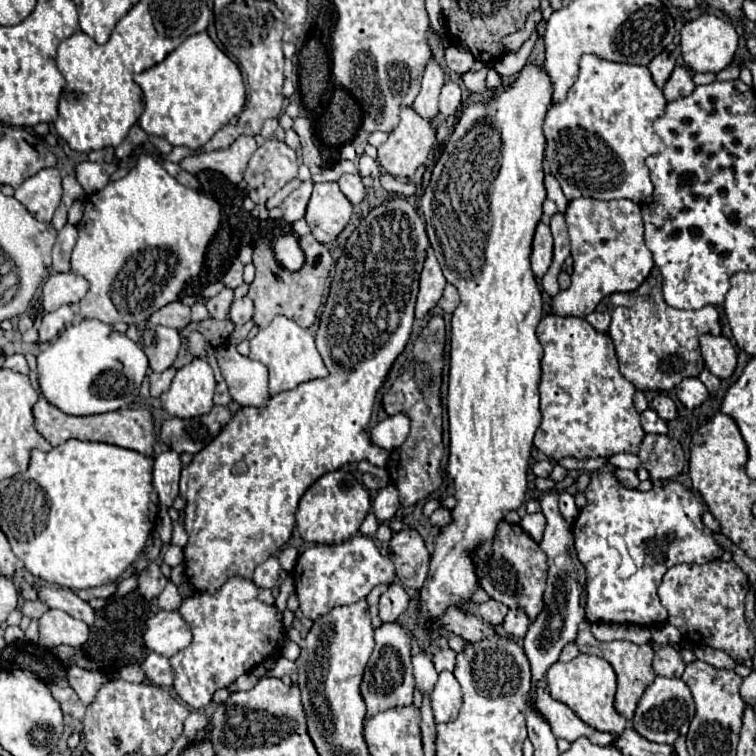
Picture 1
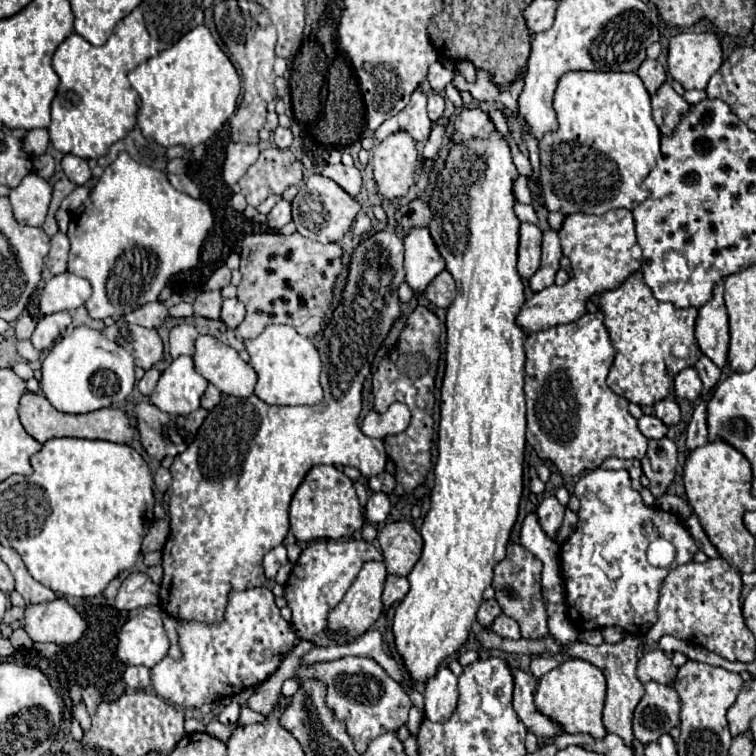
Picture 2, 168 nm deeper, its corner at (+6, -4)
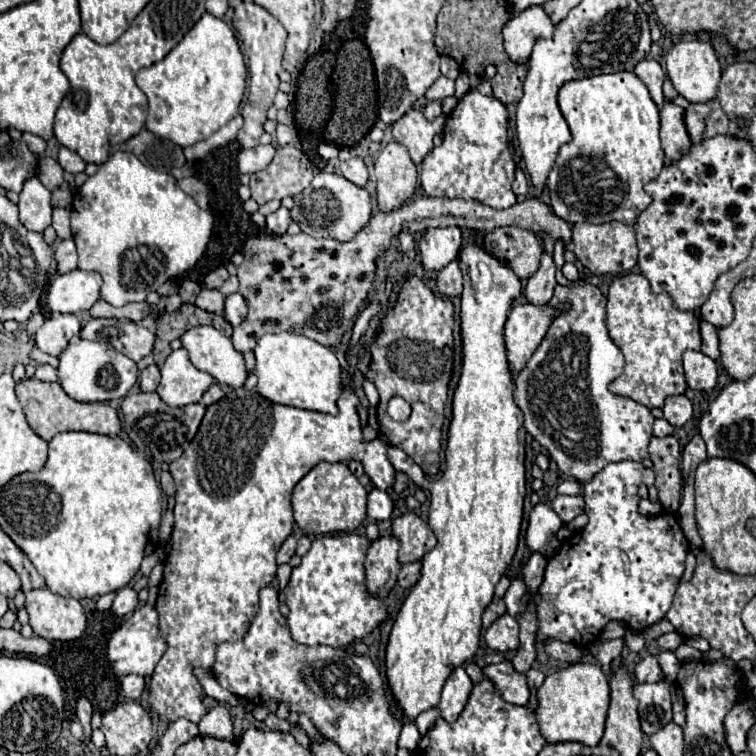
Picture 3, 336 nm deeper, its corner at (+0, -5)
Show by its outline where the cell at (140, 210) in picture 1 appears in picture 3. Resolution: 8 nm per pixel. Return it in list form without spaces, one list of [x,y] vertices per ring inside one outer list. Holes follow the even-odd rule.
[[[116,152],[108,158],[108,162],[104,162],[100,166],[100,170],[88,178],[86,184],[80,186],[78,194],[74,196],[74,202],[72,202],[72,212],[70,212],[70,218],[72,218],[72,238],[76,242],[76,248],[78,248],[78,268],[80,270],[94,270],[102,276],[104,284],[102,284],[102,290],[100,290],[100,298],[106,300],[108,304],[120,308],[120,306],[126,306],[130,302],[144,302],[146,296],[150,292],[154,292],[158,286],[162,286],[168,278],[172,276],[178,276],[178,274],[184,274],[186,270],[190,270],[198,260],[200,256],[204,254],[204,250],[208,246],[208,240],[211,240],[212,230],[214,226],[214,218],[210,210],[202,210],[192,196],[188,196],[186,192],[182,192],[182,188],[178,186],[176,178],[170,176],[168,172],[160,172],[160,168],[152,168],[152,166],[146,166],[142,164],[134,154],[130,152]]]

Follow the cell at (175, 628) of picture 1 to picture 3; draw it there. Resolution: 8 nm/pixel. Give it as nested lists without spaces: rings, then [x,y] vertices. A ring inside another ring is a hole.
[[[144,604],[112,634],[112,638],[108,642],[108,662],[118,676],[138,674],[138,676],[150,678],[158,660],[166,652],[166,648],[168,648],[168,644],[162,640],[162,634],[158,628],[158,612],[154,606]]]

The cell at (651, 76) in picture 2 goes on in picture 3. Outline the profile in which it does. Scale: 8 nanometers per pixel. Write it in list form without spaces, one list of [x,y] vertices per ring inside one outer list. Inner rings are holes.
[[[646,58],[646,60],[642,60],[642,62],[634,68],[634,74],[646,84],[646,88],[650,90],[650,96],[652,96],[652,100],[656,102],[656,106],[662,108],[662,104],[666,102],[664,92],[662,92],[662,84],[664,84],[664,80],[666,80],[666,72],[662,70],[662,66],[660,66],[656,60]]]

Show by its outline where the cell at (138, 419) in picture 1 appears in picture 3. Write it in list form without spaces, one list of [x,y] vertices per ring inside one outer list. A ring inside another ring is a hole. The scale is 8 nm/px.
[[[28,378],[28,380],[16,384],[16,394],[18,394],[18,400],[24,408],[30,428],[46,442],[50,442],[60,432],[72,432],[72,430],[74,432],[104,434],[104,436],[118,436],[122,432],[122,424],[120,424],[116,408],[112,408],[108,404],[74,402],[72,398],[68,398],[64,394],[64,390],[60,388],[58,382],[48,384],[48,382],[40,382],[36,378]]]

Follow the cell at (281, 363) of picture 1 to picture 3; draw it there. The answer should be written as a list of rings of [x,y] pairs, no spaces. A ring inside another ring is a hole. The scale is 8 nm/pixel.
[[[278,332],[264,334],[256,348],[256,374],[258,392],[276,404],[286,404],[304,410],[316,410],[326,414],[336,414],[336,400],[340,396],[340,362],[332,350],[326,346],[296,334]]]

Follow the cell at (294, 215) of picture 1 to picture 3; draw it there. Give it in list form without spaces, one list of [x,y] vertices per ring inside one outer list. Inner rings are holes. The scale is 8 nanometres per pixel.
[[[284,206],[280,210],[276,210],[276,212],[272,212],[272,214],[266,216],[266,228],[270,232],[274,232],[274,234],[284,234],[288,230],[290,222],[292,222],[290,210],[284,208]]]

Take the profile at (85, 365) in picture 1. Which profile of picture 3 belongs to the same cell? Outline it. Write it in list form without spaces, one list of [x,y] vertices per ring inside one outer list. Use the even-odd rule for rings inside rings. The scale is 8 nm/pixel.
[[[84,338],[70,340],[68,348],[58,356],[58,384],[62,390],[78,402],[94,404],[94,402],[108,402],[124,398],[130,388],[136,384],[138,368],[136,364],[116,348],[110,348],[110,344],[92,342]]]

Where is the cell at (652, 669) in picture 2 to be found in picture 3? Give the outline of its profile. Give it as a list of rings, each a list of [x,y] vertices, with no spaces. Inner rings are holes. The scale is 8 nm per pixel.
[[[654,654],[646,656],[638,666],[636,666],[636,682],[660,682],[664,680],[662,676],[662,668],[658,664],[658,658]]]

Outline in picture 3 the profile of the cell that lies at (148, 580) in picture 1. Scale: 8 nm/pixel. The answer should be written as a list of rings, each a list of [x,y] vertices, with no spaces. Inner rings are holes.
[[[124,586],[124,588],[120,588],[116,592],[116,600],[112,604],[112,612],[116,616],[128,616],[128,614],[132,614],[136,610],[138,602],[140,602],[138,600],[138,592],[134,588],[130,588],[130,586]]]

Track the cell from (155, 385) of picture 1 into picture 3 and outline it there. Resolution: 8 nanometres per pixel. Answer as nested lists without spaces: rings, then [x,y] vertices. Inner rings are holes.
[[[156,364],[148,366],[144,372],[140,372],[140,388],[144,392],[154,392],[160,384],[160,368]]]

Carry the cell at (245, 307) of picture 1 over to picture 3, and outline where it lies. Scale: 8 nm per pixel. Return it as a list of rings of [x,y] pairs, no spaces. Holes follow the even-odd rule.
[[[230,294],[230,296],[226,298],[224,318],[226,318],[232,326],[242,324],[242,320],[246,318],[246,312],[248,312],[248,304],[246,304],[246,300],[244,300],[240,294]]]

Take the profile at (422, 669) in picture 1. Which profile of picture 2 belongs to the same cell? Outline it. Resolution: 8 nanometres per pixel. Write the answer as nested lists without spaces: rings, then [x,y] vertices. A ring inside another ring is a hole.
[[[412,707],[410,709],[410,715],[408,715],[408,721],[406,721],[406,727],[408,727],[408,731],[410,731],[410,735],[416,735],[418,733],[418,729],[420,729],[420,723],[422,723],[422,713],[416,709],[416,707]]]

